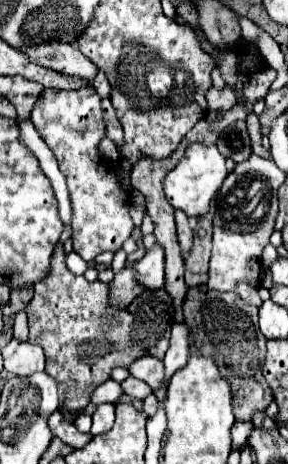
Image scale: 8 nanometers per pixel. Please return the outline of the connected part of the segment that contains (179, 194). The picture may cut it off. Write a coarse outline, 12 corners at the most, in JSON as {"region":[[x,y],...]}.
{"region":[[193,143],[163,181],[189,217],[209,211],[227,177],[217,145]]}

